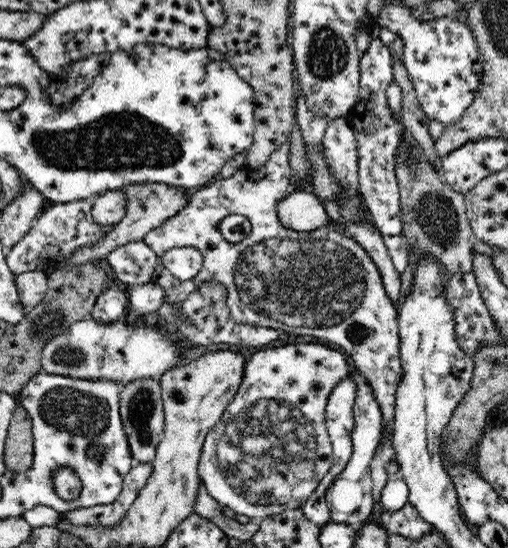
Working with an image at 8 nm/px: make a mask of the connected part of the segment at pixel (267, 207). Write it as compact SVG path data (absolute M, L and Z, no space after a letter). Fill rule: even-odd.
M286 141L286 143L278 149L278 151L275 151L269 155L269 159L267 159L265 164L263 164L260 168L241 167L240 170L234 172L229 179L216 177L206 186L192 190L190 192L190 196L188 197L188 206L185 207L183 211L179 211L179 214L173 215L173 218L167 219L167 221L162 223L159 227L149 231L149 233L145 235L142 240L145 245L148 245L157 254L157 257L161 257L161 254L164 254L166 251L169 251L169 249L174 247L195 247L200 249L201 253L203 254L202 267L199 270L199 273L195 275L193 279L188 279L185 281L177 280L169 270L162 268L160 264L157 265L157 275L155 281L161 287L163 287L163 291L165 292L165 301L173 304L173 308L175 308L175 317L177 317L177 319L179 319L179 321L182 323L188 322L188 316L184 315L182 309L180 309L182 303L187 299L187 297L189 297L189 295L191 295L191 293L193 293L193 291L197 291L197 289L201 287L202 282L215 279L217 283L220 283L226 289L227 304L228 308L230 309L230 317L233 319L233 321L237 321L242 324L249 323L251 325L256 325L257 327L267 327L276 330L281 329L281 331L285 331L287 333L297 333L297 336L313 335L313 337L319 337L319 339L327 339L329 343L333 343L333 345L339 345L339 347L343 349L343 353L347 351L347 353L351 355L351 359L353 359L353 366L365 376L368 384L372 387L373 395L376 396L377 403L380 404L380 410L384 417L382 440L380 441L378 448L375 450L374 458L370 463L371 479L373 480L372 496L374 497L375 501L379 501L379 497L381 497L383 488L385 487L386 482L389 480L389 475L387 474L387 465L389 465L389 463L397 463L397 454L395 454L395 450L393 449L392 437L394 425L393 411L395 404L394 392L397 391L397 385L399 381L401 381L401 360L399 360L398 357L401 343L401 340L399 340L399 326L397 325L398 308L392 304L392 299L388 296L388 292L385 291L384 280L382 279L381 275L379 275L378 267L369 257L368 252L364 250L364 247L360 243L357 243L356 240L341 234L337 234L334 230L331 231L331 229L328 229L327 226L320 227L319 229L310 231L309 233L298 233L298 231L287 229L285 226L281 225L281 222L277 216L277 205L287 195L287 193L289 193L289 187L291 187L289 183L291 182L292 169L289 163L289 149L291 149L291 143ZM231 214L245 216L252 225L249 235L244 240L236 243L231 243L227 241L227 239L223 238L221 230L219 230L220 222L223 221L223 218Z

